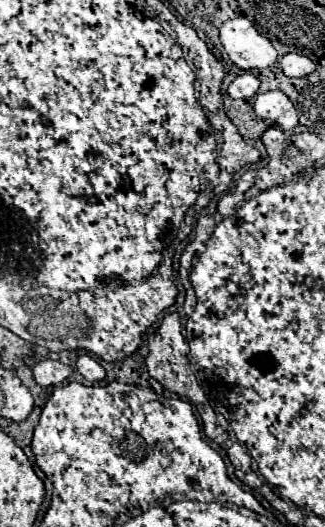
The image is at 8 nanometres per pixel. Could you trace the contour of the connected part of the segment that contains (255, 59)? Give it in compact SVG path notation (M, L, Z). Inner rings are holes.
M245 16L227 20L221 26L221 44L231 62L243 70L267 68L277 60L273 44Z

